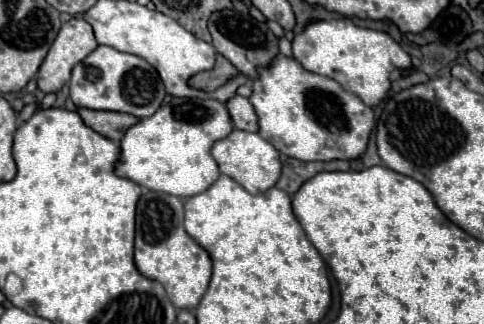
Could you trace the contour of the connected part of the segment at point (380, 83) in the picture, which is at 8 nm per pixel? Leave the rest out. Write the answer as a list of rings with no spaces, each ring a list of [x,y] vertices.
[[[351,19],[311,21],[303,33],[293,37],[293,57],[301,61],[307,71],[337,79],[347,91],[355,93],[365,105],[375,107],[389,93],[389,75],[393,69],[409,69],[411,59],[387,33],[357,27]]]

